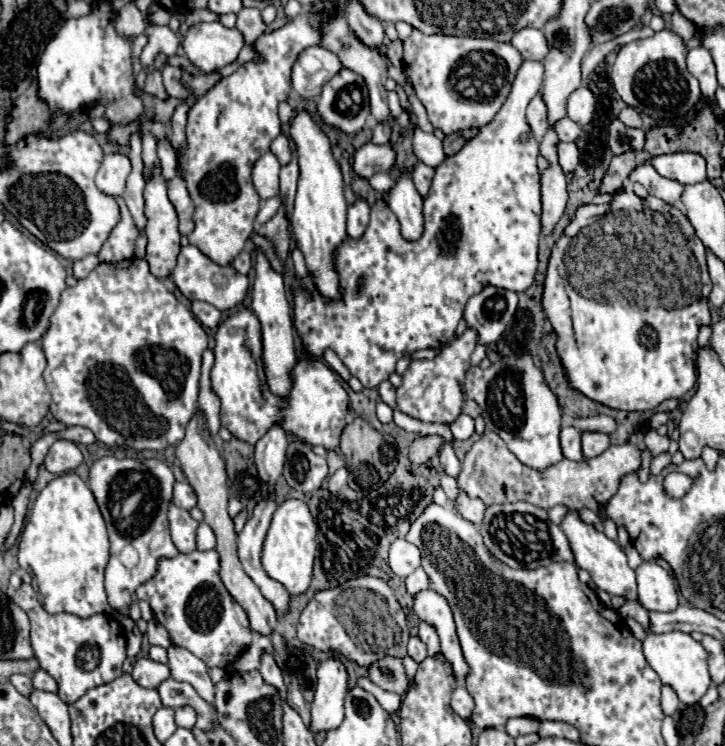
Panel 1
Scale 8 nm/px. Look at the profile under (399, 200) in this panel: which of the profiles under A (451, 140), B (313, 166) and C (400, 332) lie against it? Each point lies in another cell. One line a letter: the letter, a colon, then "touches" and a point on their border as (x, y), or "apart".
A: apart
B: apart
C: touches (400, 225)

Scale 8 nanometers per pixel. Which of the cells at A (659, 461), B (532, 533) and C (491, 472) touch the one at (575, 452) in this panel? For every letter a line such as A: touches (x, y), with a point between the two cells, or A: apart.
A: apart
B: apart
C: touches (573, 459)

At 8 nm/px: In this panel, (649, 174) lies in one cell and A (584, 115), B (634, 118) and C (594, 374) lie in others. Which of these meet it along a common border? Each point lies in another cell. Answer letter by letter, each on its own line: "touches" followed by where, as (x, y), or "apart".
A: apart
B: apart
C: touches (661, 199)

